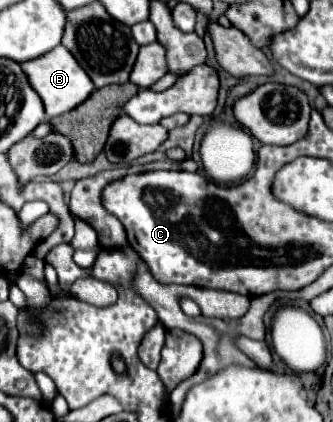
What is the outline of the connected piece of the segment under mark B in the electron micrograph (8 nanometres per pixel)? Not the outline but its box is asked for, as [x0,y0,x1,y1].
[22,44,94,118]

